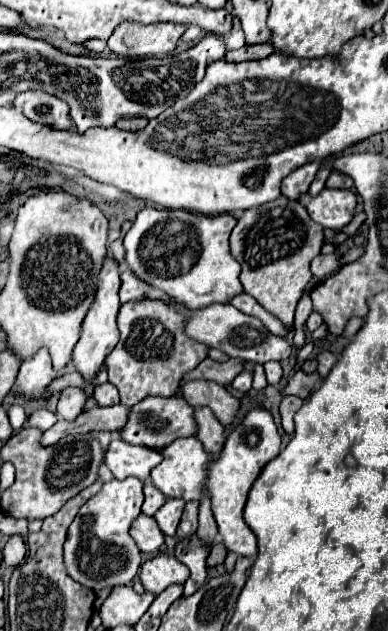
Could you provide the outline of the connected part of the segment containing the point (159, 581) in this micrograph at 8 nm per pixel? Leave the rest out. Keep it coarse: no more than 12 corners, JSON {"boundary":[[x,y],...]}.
{"boundary":[[170,554],[142,564],[146,592],[160,594],[188,580],[188,568]]}

